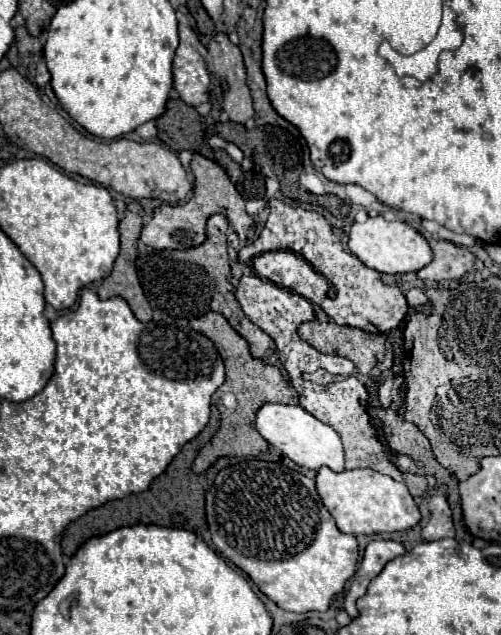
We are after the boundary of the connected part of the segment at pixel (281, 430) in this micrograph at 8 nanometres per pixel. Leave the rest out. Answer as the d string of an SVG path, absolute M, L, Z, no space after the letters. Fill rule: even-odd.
M267 403L257 413L257 431L265 437L269 445L279 449L283 455L287 455L291 461L305 469L319 471L323 465L327 465L331 471L345 471L343 469L343 445L339 435L319 419L315 419L311 413L307 413L299 405L273 405Z

